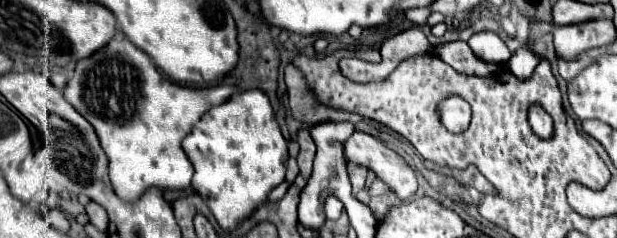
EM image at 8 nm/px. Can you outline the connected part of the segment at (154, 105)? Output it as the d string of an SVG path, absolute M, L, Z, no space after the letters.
M113 39L95 55L77 61L65 99L95 127L109 157L109 177L115 193L125 201L135 201L149 187L189 187L193 165L181 141L213 105L225 103L231 93L233 87L229 85L203 89L177 85L129 39Z

